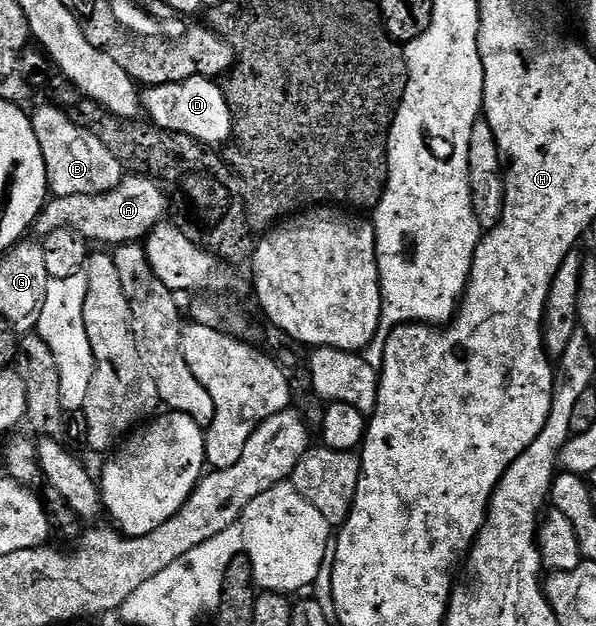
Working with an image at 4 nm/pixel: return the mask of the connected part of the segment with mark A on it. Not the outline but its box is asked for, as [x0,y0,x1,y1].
[34,172,170,247]

